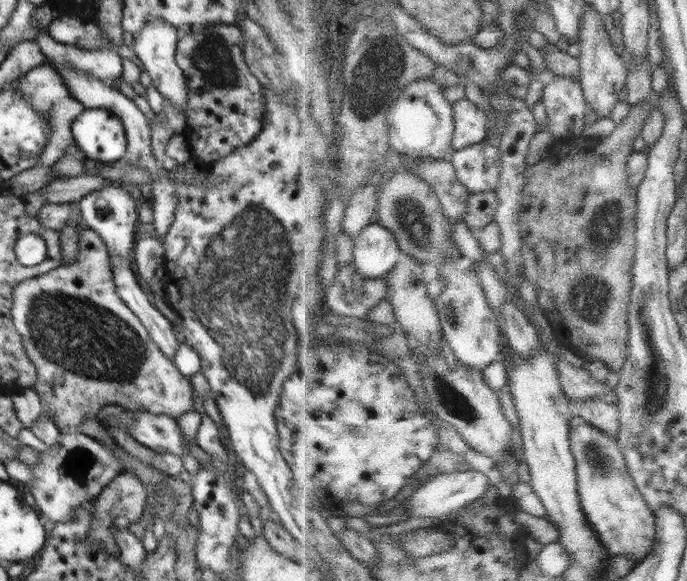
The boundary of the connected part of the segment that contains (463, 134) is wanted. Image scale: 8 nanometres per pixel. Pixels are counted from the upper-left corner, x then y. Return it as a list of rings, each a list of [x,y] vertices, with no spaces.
[[[469,98],[460,99],[455,103],[455,148],[464,150],[476,144],[487,144],[488,114]]]

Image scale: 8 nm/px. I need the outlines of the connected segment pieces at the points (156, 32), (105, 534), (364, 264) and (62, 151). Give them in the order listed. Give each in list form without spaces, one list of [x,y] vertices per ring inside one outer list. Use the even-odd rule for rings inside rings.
[[[153,19],[150,23],[142,28],[140,34],[134,36],[133,45],[131,46],[135,54],[135,59],[143,64],[143,68],[151,76],[151,84],[156,90],[166,97],[172,106],[182,112],[186,117],[186,106],[188,106],[188,89],[186,89],[186,77],[184,71],[180,69],[175,59],[175,52],[182,30],[170,25],[168,22],[159,19]]]
[[[124,470],[116,475],[112,481],[102,490],[102,493],[97,496],[95,505],[91,507],[93,512],[91,530],[88,532],[88,541],[92,545],[100,545],[104,549],[108,549],[112,555],[121,556],[120,548],[110,532],[112,522],[115,517],[124,517],[125,519],[137,522],[142,516],[142,511],[146,505],[146,490],[143,482],[138,479],[132,471]]]
[[[379,221],[368,225],[355,240],[358,270],[369,279],[390,280],[403,251],[396,233]]]
[[[41,64],[32,68],[32,70],[28,70],[26,74],[18,76],[9,85],[16,87],[16,91],[23,93],[24,98],[32,103],[33,109],[46,116],[46,121],[50,124],[50,130],[52,132],[48,134],[48,140],[46,140],[46,146],[44,146],[44,153],[36,164],[52,166],[62,156],[67,154],[67,151],[71,148],[70,146],[74,146],[75,138],[73,137],[71,126],[74,119],[82,113],[85,107],[68,92],[68,88],[62,82],[62,78],[48,65]]]

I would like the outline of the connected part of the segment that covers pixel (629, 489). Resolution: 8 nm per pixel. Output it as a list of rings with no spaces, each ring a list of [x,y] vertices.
[[[575,416],[572,450],[578,462],[579,492],[590,523],[600,532],[611,558],[628,556],[642,563],[656,546],[657,516],[639,490],[619,439]]]

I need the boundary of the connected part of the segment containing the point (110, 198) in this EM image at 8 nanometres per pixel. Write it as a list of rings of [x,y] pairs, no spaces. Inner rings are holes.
[[[110,183],[98,191],[92,191],[79,200],[82,221],[98,233],[109,254],[109,258],[114,255],[133,258],[135,250],[135,237],[138,236],[138,202],[132,197],[130,191],[122,187],[122,183]]]

